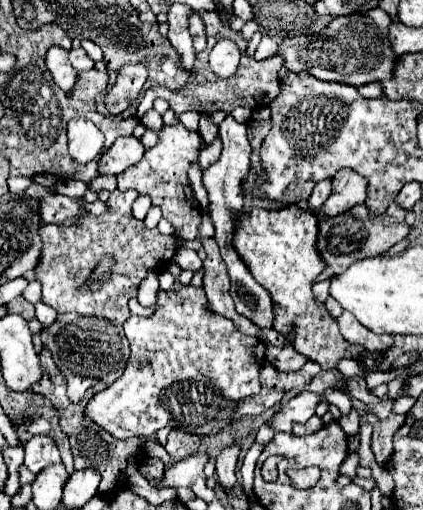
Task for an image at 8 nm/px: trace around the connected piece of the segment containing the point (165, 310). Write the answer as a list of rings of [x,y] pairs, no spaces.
[[[183,285],[179,293],[157,291],[153,317],[131,317],[125,325],[131,343],[131,357],[123,375],[107,389],[95,393],[85,405],[85,417],[111,433],[115,439],[147,437],[163,427],[181,429],[195,435],[215,435],[229,425],[231,413],[245,397],[257,395],[259,369],[265,359],[265,345],[257,337],[243,335],[231,319],[207,311],[207,297],[201,287]]]

